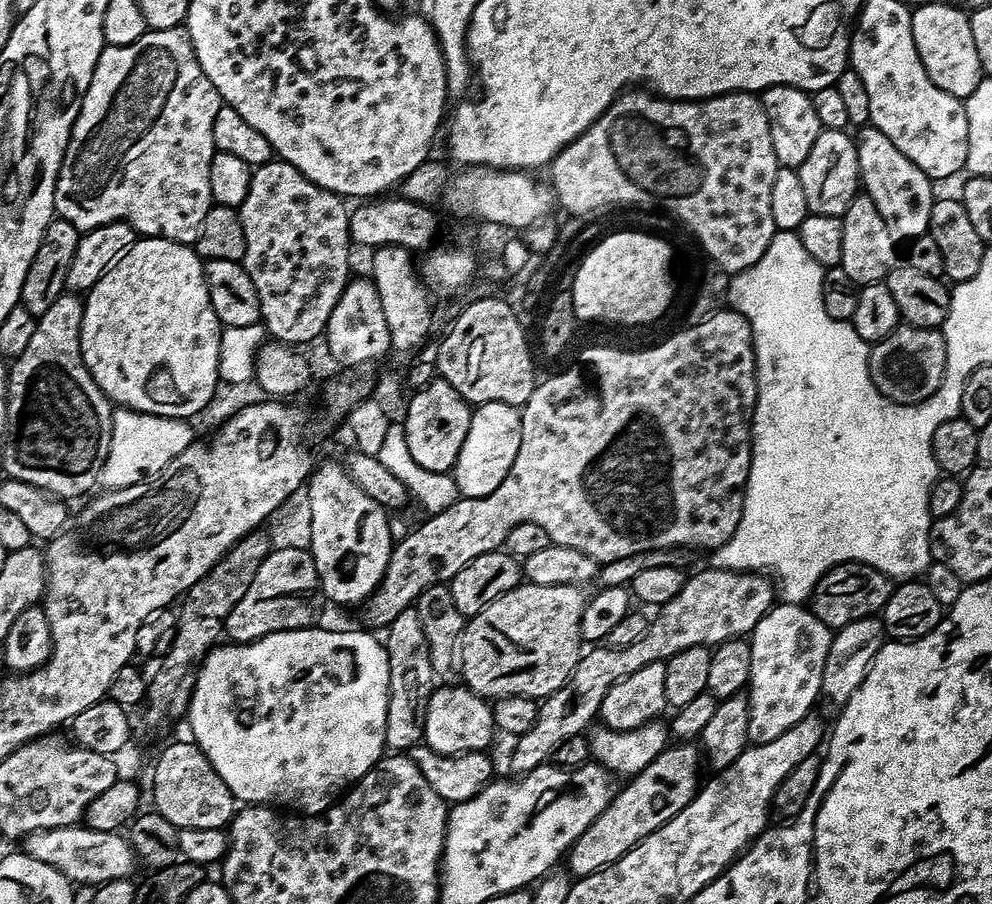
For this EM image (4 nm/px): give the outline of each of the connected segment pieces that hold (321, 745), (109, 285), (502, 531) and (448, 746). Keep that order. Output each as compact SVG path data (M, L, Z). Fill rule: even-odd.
M313 626L298 630L282 630L274 634L266 634L257 640L245 644L221 642L200 661L194 675L196 686L192 690L192 700L188 703L186 722L192 727L191 739L206 754L206 758L214 766L218 778L226 782L237 801L248 806L279 806L296 814L318 816L332 807L356 781L385 755L386 745L386 710L388 709L388 683L390 682L390 666L388 650L383 643L375 640L373 633L364 632L331 632L328 628Z
M146 236L137 239L126 254L112 268L107 268L98 278L98 282L83 297L84 313L82 314L82 330L80 331L80 353L84 359L86 370L94 378L94 382L104 391L113 405L129 408L131 412L145 412L165 418L193 418L212 400L216 392L216 384L220 379L220 334L222 325L220 319L214 314L214 306L210 306L210 294L204 277L204 261L196 254L195 247L179 244L161 236Z
M731 310L715 312L697 324L684 326L681 332L665 338L653 348L640 348L637 352L627 352L624 348L584 348L580 352L580 361L573 368L552 376L549 380L541 379L528 401L519 409L522 424L521 442L517 457L510 466L501 485L485 497L463 497L455 500L448 509L424 518L420 528L413 527L408 535L395 541L392 557L388 563L382 582L364 601L362 611L369 629L387 629L388 625L402 614L402 610L413 607L416 599L435 584L448 584L466 562L474 562L478 554L486 554L503 549L506 534L518 526L518 522L535 522L550 534L553 544L570 546L570 550L582 550L598 562L630 558L630 554L642 554L648 550L663 548L720 548L738 530L744 505L744 488L748 484L750 462L752 461L752 411L756 405L756 355L752 349L752 331L750 322L742 314Z
M448 682L445 688L433 687L432 697L426 706L426 726L423 743L438 750L438 754L453 756L463 752L483 752L489 747L497 730L492 717L492 704L485 697L461 686Z

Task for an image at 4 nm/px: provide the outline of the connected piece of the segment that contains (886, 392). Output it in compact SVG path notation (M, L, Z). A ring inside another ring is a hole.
M903 322L877 344L871 345L868 369L874 386L886 398L899 404L920 404L938 386L946 370L946 342L940 328L923 328Z

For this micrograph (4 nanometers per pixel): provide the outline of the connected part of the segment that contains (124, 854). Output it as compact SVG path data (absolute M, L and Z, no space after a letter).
M71 824L61 828L40 828L23 837L23 851L38 858L38 862L46 862L46 866L54 866L73 885L91 884L99 886L111 880L127 880L138 868L138 857L132 845L120 832L94 830L80 824Z

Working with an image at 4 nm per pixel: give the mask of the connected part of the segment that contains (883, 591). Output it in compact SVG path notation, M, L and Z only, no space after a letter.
M846 562L830 569L814 586L810 597L810 607L816 617L827 628L837 629L850 622L858 622L867 616L883 613L886 602L890 602L890 594L894 587L893 577L874 566L866 566L862 562Z

